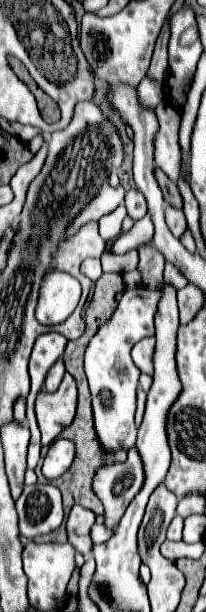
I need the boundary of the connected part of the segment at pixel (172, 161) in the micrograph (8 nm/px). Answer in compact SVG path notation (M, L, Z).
M167 103L155 107L159 121L159 131L155 133L155 165L165 171L165 175L175 181L179 177L179 123L181 117L175 109L169 109Z

